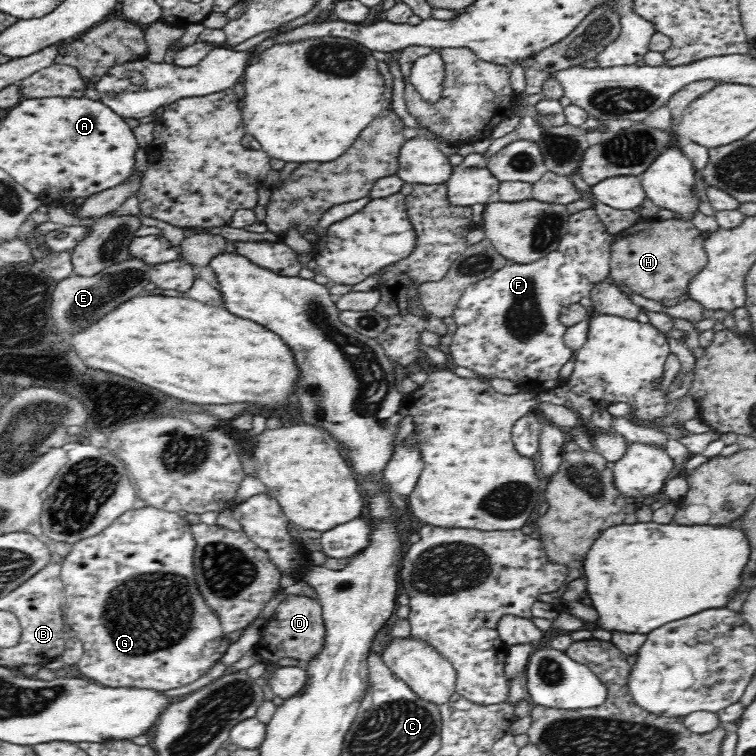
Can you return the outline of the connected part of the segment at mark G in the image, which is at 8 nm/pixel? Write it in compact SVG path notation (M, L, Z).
M152 506L128 510L114 519L97 535L72 543L70 552L63 556L60 580L63 582L63 589L67 598L63 609L66 627L76 632L75 636L82 641L84 646L84 654L77 662L77 666L84 676L87 676L92 682L100 682L100 684L110 688L142 688L162 692L170 690L170 688L182 688L182 686L188 686L188 684L200 680L218 662L221 662L222 656L225 655L232 642L222 630L222 623L218 615L206 604L206 600L202 598L202 594L196 586L196 580L194 580L195 568L192 568L195 546L195 538L185 518L180 518L177 513L167 512Z

